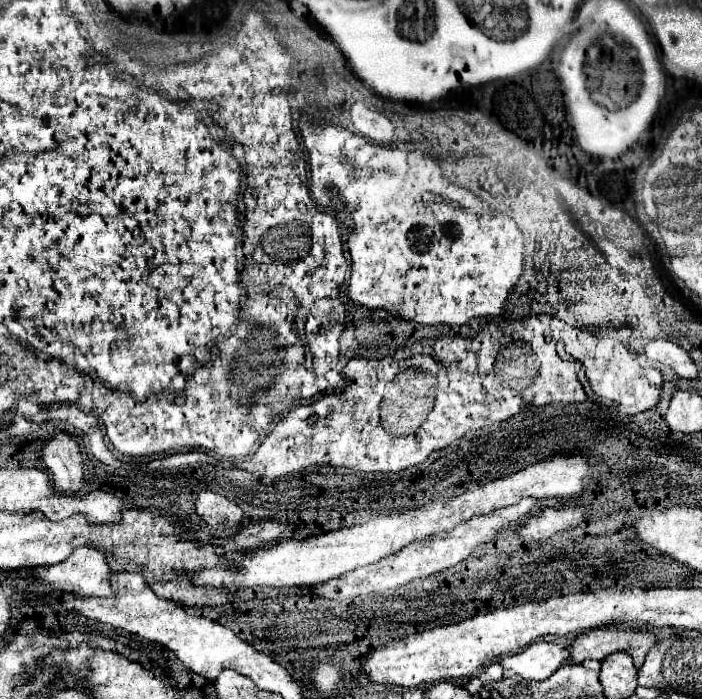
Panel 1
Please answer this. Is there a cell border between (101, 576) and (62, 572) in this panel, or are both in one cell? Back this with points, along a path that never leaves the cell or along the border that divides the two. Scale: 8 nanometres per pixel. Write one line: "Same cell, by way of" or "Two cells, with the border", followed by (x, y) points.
Same cell, by way of (83, 566)

